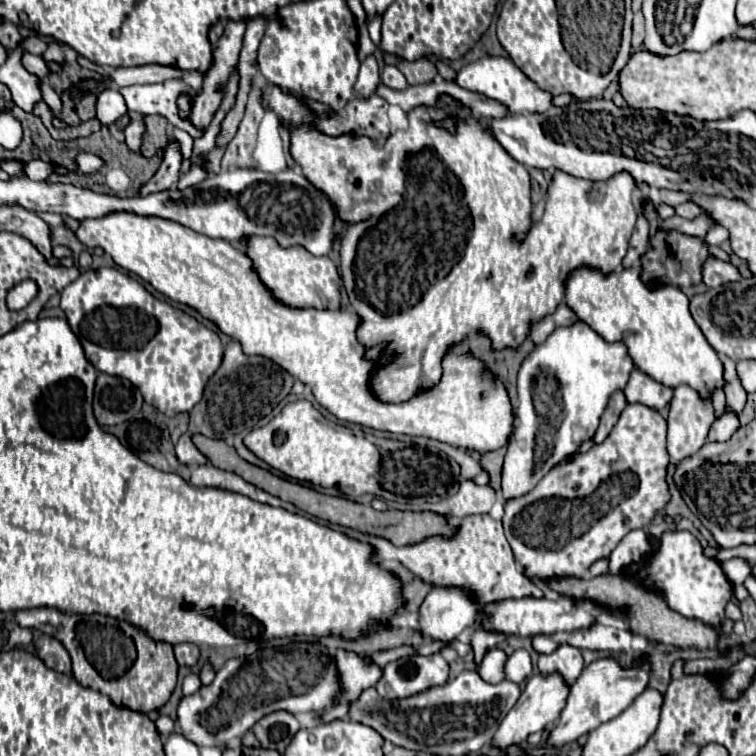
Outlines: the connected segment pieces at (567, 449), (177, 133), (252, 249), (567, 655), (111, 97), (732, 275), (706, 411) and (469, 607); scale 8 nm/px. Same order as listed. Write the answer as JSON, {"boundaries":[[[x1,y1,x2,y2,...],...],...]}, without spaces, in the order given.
{"boundaries":[[[578,320,572,326,558,326,542,344,522,360,518,368,518,410,516,430,508,444,508,452,502,468,502,496,514,500,528,494,556,464,566,460,578,446,594,436,600,424,600,416,606,410,614,392,624,390,634,362,622,342,606,342,586,322]],[[179,128,174,129,174,138,180,144,181,154,183,159,192,157,193,138,184,130]],[[250,238,246,254,252,258,262,282,280,302,300,308,340,310,340,276,328,256,312,256,308,250,302,250,302,246,282,250,274,238]],[[560,644,552,654,540,654,538,668,542,674,552,674,554,670,558,670,566,678,566,682,572,684,584,668,582,650,570,644]],[[108,88,108,90,102,90,98,94,98,100,96,100,96,118,108,126,112,122,116,122,122,114,126,114,128,108,126,108,126,102,124,102,124,96,114,90,114,88]],[[708,256,704,262,702,262,702,282,706,286,722,286,726,282,732,282,732,280,738,280,738,270,728,264,728,262,722,262,718,258,712,258]],[[676,386,674,398,670,402,670,416,668,416,668,454,672,462,680,462,690,454,698,452,698,448,706,442,708,430,714,422,714,406,710,398,704,398,698,390,690,386]],[[432,588,430,594,424,598,420,606,420,634,422,638,452,642,466,626,478,620,478,604,470,602,470,596,464,590,446,590,446,588]]]}

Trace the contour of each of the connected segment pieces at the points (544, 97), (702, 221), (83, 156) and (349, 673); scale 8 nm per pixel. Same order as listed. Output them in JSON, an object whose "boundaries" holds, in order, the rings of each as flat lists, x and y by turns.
{"boundaries":[[[488,56,488,58,482,58,478,62,472,62,468,66,464,66,458,74,456,74,456,80,454,80,458,86,462,88,468,88,468,90,474,90,474,92,480,92,488,98,494,98,494,100,500,100,508,106,508,110,512,114,522,114,522,112,546,112,552,104,550,104,550,94,540,90,532,80,528,80,520,68,514,66,512,60,508,58,500,58,500,56]],[[700,214,694,220,684,220,684,218,672,216,672,218,660,222,660,230,664,230,664,232,678,230,678,232,694,236,694,238,702,238,708,232,710,226,714,226,714,222,710,222,710,218,706,218,706,214]],[[80,152,74,160,74,166,76,166,76,174,94,174,98,172,102,166,104,166,104,160,96,154,90,154,90,152]],[[338,649,336,652,338,674,342,674,342,686,346,686,346,700,354,702,358,694,378,682,374,678,376,668,362,664,362,658,350,650]]]}

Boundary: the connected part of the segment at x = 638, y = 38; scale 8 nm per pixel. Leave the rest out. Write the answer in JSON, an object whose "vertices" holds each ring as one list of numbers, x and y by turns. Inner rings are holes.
{"vertices":[[636,12,634,14,634,32,632,32,634,50,642,48,642,40,644,40,644,16,642,16,642,12]]}

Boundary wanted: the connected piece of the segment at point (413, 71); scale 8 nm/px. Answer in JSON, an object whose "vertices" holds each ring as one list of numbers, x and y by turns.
{"vertices":[[384,54,384,62,386,64,394,64,408,80,410,86,418,86,418,84,428,84,432,82,432,78,438,74,436,72,436,66,432,60,428,58,418,58,414,62,408,62,400,56,394,56,394,54]]}

